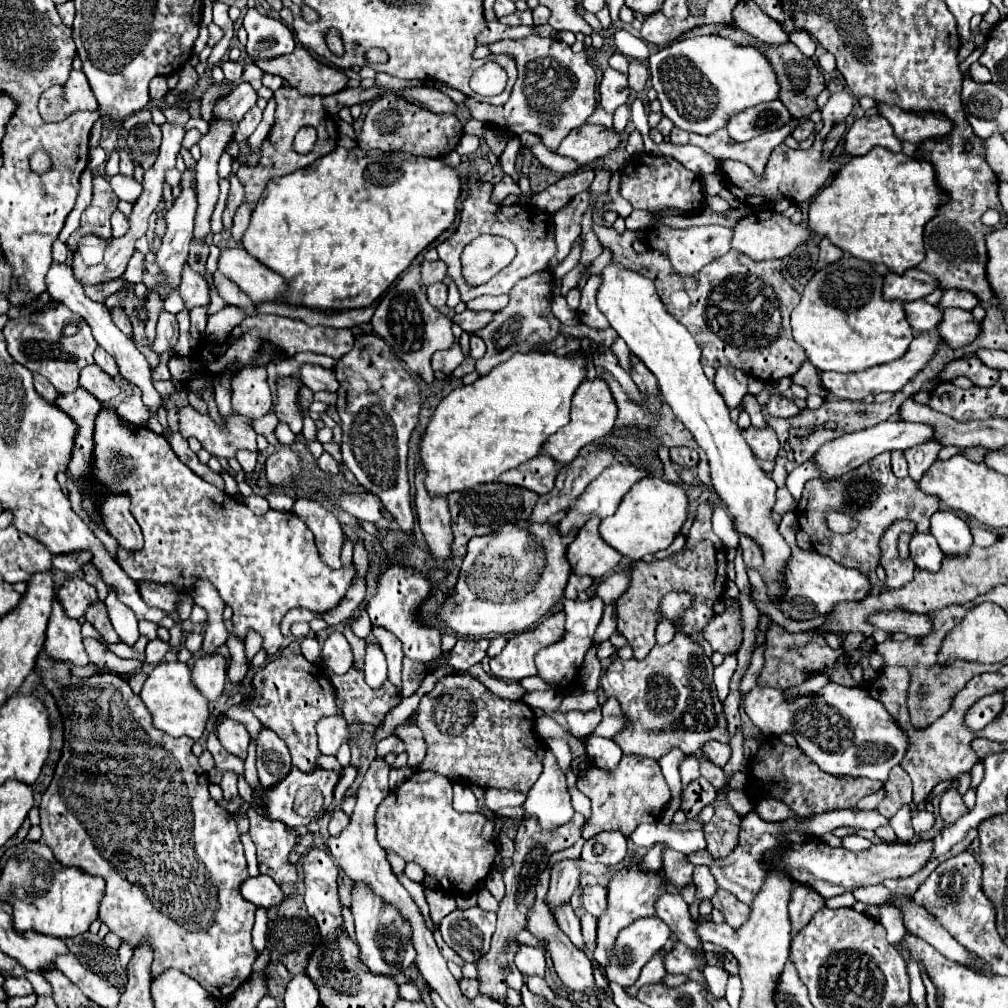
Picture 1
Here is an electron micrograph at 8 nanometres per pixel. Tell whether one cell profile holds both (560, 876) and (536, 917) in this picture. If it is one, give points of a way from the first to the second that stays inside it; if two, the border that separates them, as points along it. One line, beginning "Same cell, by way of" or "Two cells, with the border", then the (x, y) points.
Two cells, with the border (550, 872), (550, 887), (549, 892), (546, 896), (546, 902), (547, 905), (550, 908), (552, 908)

